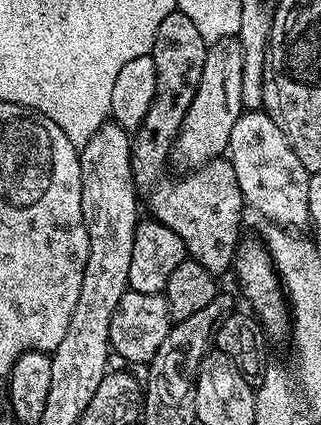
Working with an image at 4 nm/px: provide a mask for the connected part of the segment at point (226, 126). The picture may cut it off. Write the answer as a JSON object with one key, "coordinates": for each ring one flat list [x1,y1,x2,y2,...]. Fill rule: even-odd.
{"coordinates":[[236,37,224,39,220,43,209,46,208,56,202,65,202,81,198,81,198,89,194,93,194,101,190,101,190,109,180,126,180,134,176,136,174,144,175,158,188,159,188,167,195,169,207,163,210,159,223,156,228,151,231,129,238,117,244,111,242,105,242,69,243,49]]}

